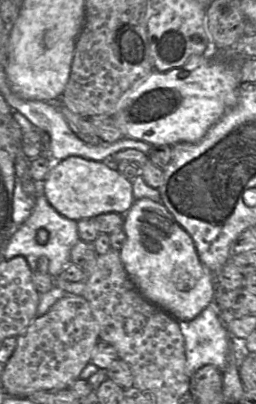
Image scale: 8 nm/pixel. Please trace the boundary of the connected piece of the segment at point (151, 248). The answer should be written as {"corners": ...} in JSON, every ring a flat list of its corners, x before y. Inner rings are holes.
{"corners":[[142,198,124,214,126,235,120,251,121,261,138,292,180,323,197,317,213,304,216,294,214,276,200,261,188,233,161,202]]}

